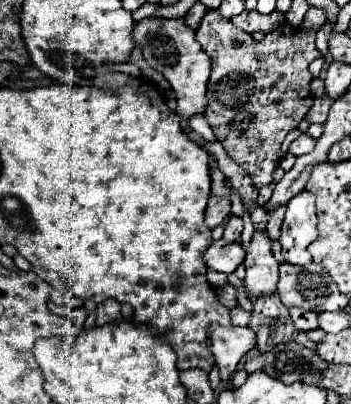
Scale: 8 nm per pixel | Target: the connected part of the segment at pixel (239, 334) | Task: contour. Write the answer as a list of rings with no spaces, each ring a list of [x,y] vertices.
[[[211,325],[209,351],[215,355],[215,363],[221,373],[223,385],[229,383],[241,357],[255,347],[255,333],[249,327],[223,327]]]

